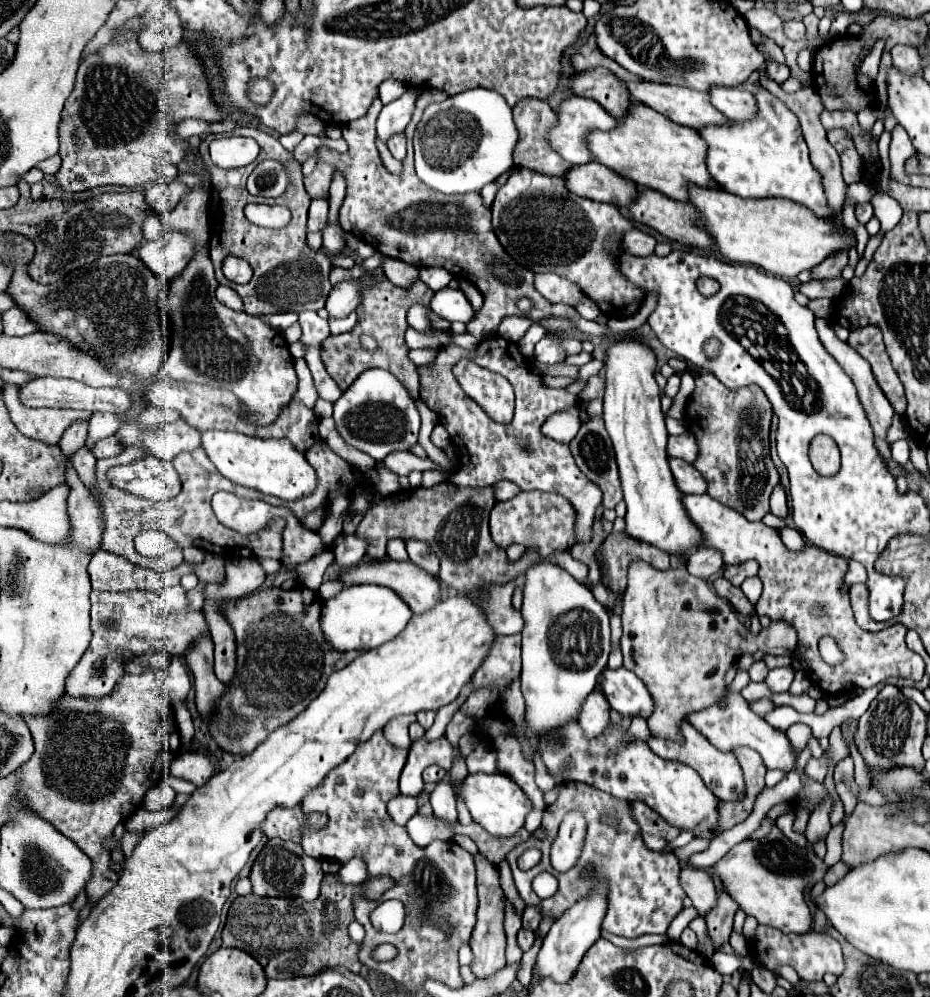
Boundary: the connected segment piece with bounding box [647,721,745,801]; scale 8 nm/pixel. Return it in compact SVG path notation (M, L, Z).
M687 721L681 723L681 729L679 729L681 737L683 737L683 743L679 745L677 741L673 739L661 739L661 737L655 737L655 735L649 735L647 739L647 745L651 747L651 751L655 751L659 757L663 759L677 759L689 767L693 767L703 783L713 791L715 797L723 799L723 801L731 801L731 799L737 799L737 797L743 797L745 793L745 783L743 783L743 773L741 773L741 767L735 759L733 753L725 753L721 749L717 749L715 745L711 745L707 741L705 735L701 735L693 725L689 725Z

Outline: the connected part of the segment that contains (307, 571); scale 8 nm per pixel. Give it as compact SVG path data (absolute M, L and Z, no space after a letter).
M325 551L321 555L317 555L317 557L311 557L305 563L295 565L293 571L297 573L297 579L303 581L303 587L305 589L319 591L319 587L323 583L323 573L325 573L325 569L329 567L331 561L333 561L333 553L331 551Z

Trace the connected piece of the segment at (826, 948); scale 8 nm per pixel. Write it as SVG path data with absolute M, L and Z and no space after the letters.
M757 927L757 939L751 945L751 955L757 963L761 963L763 967L775 971L777 965L791 965L801 979L805 981L819 981L823 979L825 973L833 973L833 975L841 975L845 965L843 965L843 953L841 953L841 945L825 935L825 933L805 933L805 935L795 935L795 933L783 933L777 931L773 927Z

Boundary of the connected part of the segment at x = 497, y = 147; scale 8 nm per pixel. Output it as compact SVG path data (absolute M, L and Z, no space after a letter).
M471 89L453 97L447 97L441 103L427 105L413 137L415 147L415 171L419 179L441 193L457 195L457 193L471 193L481 191L485 185L493 183L501 173L513 167L513 147L517 143L517 127L511 117L511 107L505 103L505 99L487 89Z

